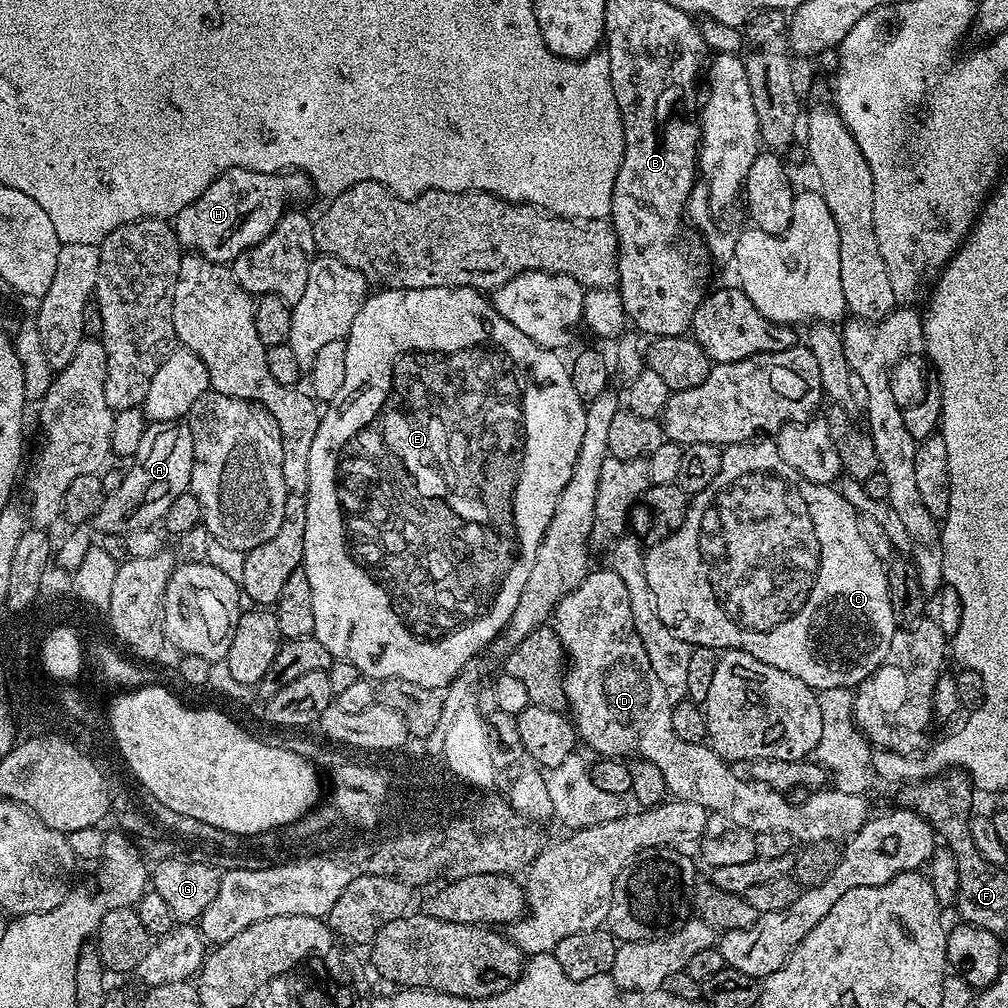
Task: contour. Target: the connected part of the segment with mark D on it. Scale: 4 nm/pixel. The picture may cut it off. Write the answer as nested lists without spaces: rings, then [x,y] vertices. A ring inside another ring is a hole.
[[[604,566],[601,572],[589,571],[584,581],[562,598],[554,613],[554,627],[568,663],[564,674],[566,708],[577,737],[583,743],[585,740],[597,752],[597,757],[648,760],[662,770],[662,778],[666,778],[666,786],[675,799],[694,802],[708,809],[709,813],[721,812],[751,832],[785,832],[804,844],[823,840],[847,841],[870,818],[867,799],[863,795],[842,793],[833,786],[813,791],[802,806],[790,806],[784,793],[774,791],[767,784],[753,784],[751,780],[736,778],[729,765],[707,743],[695,744],[678,738],[671,722],[673,701],[668,699],[662,682],[658,682],[658,674],[654,674],[646,646],[642,646],[642,638],[634,626],[626,582],[622,582],[611,567]]]

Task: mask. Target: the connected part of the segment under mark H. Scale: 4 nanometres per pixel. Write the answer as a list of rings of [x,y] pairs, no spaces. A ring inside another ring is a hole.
[[[231,168],[213,178],[210,186],[206,186],[206,190],[202,190],[190,206],[174,217],[176,236],[189,253],[228,266],[240,252],[262,242],[262,238],[266,238],[266,234],[270,234],[270,230],[282,219],[289,205],[299,205],[296,204],[299,200],[306,199],[313,192],[312,181],[299,170],[273,174]]]

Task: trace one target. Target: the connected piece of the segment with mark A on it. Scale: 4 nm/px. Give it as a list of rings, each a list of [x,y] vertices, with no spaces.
[[[178,420],[149,423],[135,456],[131,457],[129,464],[132,465],[127,465],[122,486],[118,486],[116,492],[105,495],[98,514],[90,521],[91,527],[96,527],[104,536],[124,536],[132,530],[159,525],[166,510],[170,510],[174,503],[174,498],[189,491],[193,462],[194,442],[191,441],[187,423]]]

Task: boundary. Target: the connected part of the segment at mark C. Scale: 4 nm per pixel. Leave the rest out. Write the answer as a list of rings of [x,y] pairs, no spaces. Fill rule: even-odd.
[[[753,438],[751,440],[745,440],[742,444],[729,444],[722,451],[722,466],[718,470],[718,478],[714,478],[714,482],[710,482],[710,486],[706,486],[706,490],[695,493],[691,497],[688,505],[688,513],[686,514],[686,522],[682,522],[682,526],[678,526],[678,530],[674,530],[664,540],[657,540],[649,547],[644,554],[644,569],[646,570],[646,582],[650,586],[650,594],[654,594],[654,602],[658,606],[658,618],[662,618],[662,622],[668,629],[672,631],[678,638],[682,638],[687,644],[695,647],[710,647],[715,650],[735,650],[737,652],[749,652],[754,658],[758,658],[762,662],[766,662],[766,666],[774,666],[778,670],[786,670],[790,674],[794,674],[794,678],[802,678],[802,682],[806,682],[806,686],[821,690],[823,688],[830,687],[844,687],[848,689],[855,689],[861,684],[868,676],[873,676],[878,670],[878,666],[886,658],[886,654],[890,650],[890,642],[894,638],[894,634],[898,630],[896,619],[894,618],[894,610],[890,606],[890,590],[888,589],[888,570],[883,566],[877,555],[873,553],[868,546],[866,546],[866,540],[862,538],[857,522],[858,513],[852,508],[850,502],[846,500],[840,490],[835,487],[826,484],[815,484],[810,482],[806,478],[802,478],[802,474],[798,474],[798,470],[794,470],[794,466],[788,465],[782,458],[782,454],[778,454],[775,443],[768,438]],[[774,488],[788,488],[792,490],[800,502],[804,504],[804,510],[806,510],[806,520],[808,520],[808,526],[812,528],[812,538],[810,538],[810,548],[814,548],[814,554],[816,554],[816,564],[814,564],[814,570],[812,570],[812,576],[810,576],[810,582],[808,582],[808,590],[802,598],[802,602],[798,604],[796,610],[792,610],[784,620],[778,620],[774,626],[770,628],[754,628],[754,626],[748,626],[744,624],[736,614],[732,614],[726,606],[726,592],[724,592],[724,580],[718,580],[718,574],[724,572],[724,560],[720,558],[720,562],[714,562],[714,558],[710,556],[710,550],[704,550],[704,538],[706,538],[706,516],[710,512],[726,512],[730,510],[730,514],[738,516],[736,514],[736,502],[742,502],[744,508],[740,508],[740,514],[744,516],[740,520],[740,524],[746,524],[748,520],[750,522],[756,522],[758,518],[748,518],[748,510],[756,510],[758,514],[758,506],[752,508],[752,504],[762,504],[762,500],[766,498],[764,494],[770,494],[772,500],[776,500],[776,490]]]

